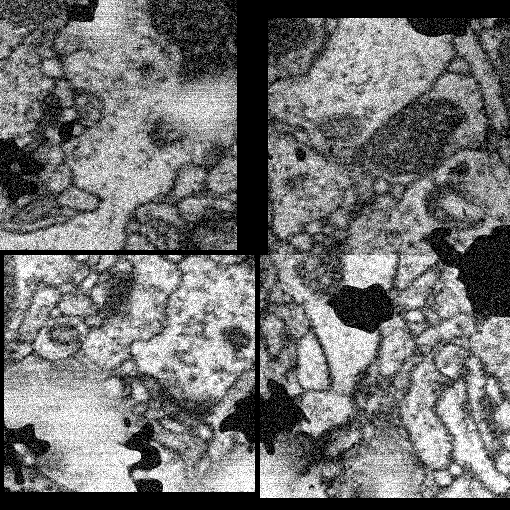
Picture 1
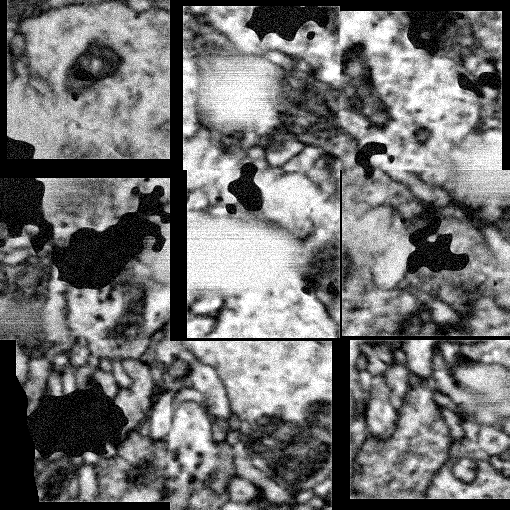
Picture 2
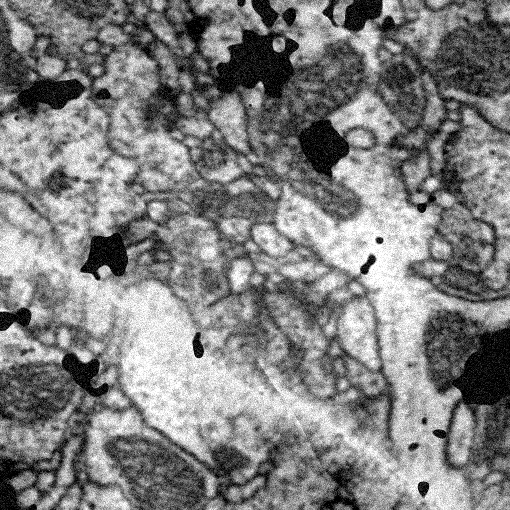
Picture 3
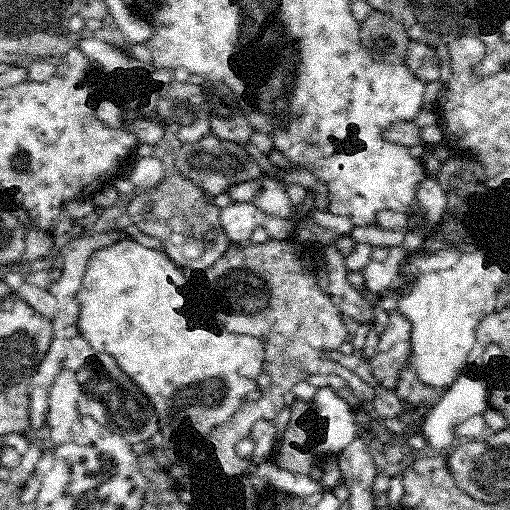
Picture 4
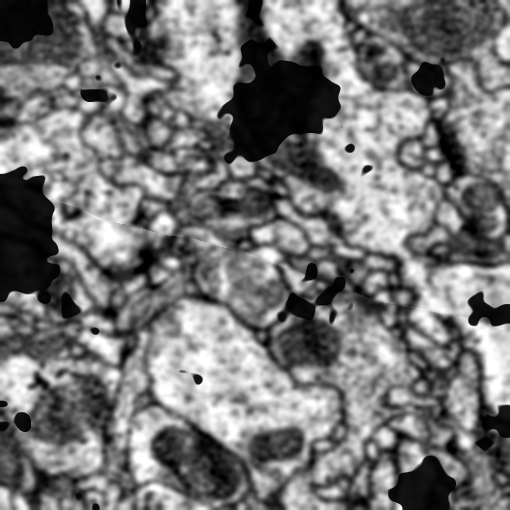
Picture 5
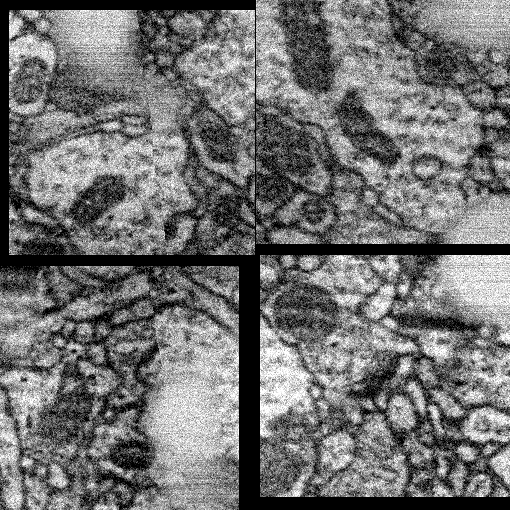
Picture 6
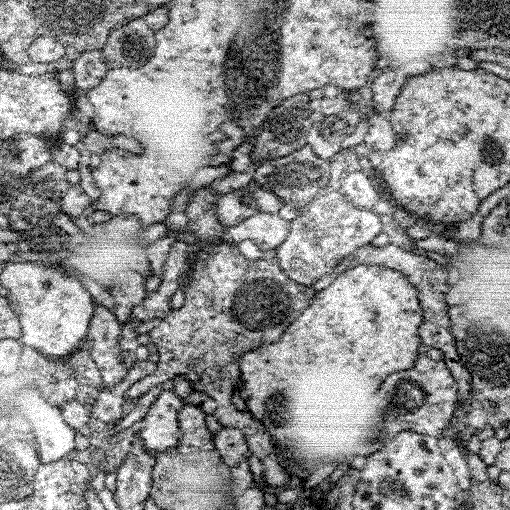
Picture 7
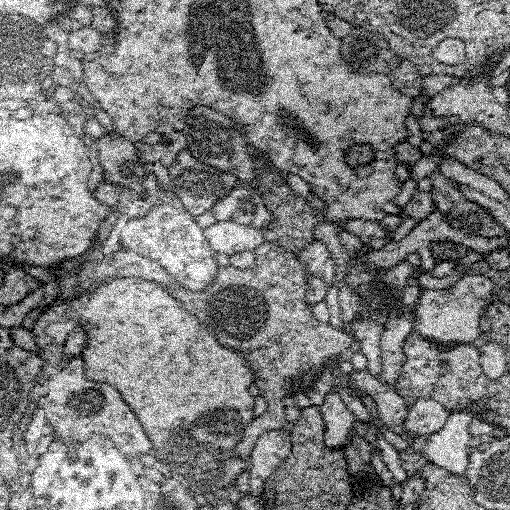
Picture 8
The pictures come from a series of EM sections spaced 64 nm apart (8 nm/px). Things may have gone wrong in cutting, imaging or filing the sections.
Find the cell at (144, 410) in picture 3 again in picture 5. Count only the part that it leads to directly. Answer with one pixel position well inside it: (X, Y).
(206, 366)

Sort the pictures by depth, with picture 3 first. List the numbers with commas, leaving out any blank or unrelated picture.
3, 1, 5, 4, 7, 8, 6, 2

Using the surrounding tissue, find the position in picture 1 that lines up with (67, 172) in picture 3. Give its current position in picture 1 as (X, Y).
(226, 331)

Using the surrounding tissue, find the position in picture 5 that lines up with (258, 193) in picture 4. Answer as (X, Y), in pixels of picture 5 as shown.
(276, 231)

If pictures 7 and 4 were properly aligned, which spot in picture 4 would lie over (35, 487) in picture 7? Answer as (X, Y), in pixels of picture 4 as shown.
(457, 485)

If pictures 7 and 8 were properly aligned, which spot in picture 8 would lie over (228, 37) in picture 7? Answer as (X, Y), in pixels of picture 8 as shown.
(266, 45)

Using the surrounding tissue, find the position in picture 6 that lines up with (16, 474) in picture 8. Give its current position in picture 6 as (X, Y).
(82, 490)

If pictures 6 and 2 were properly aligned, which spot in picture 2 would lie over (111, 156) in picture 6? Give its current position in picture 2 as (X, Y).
(111, 28)

